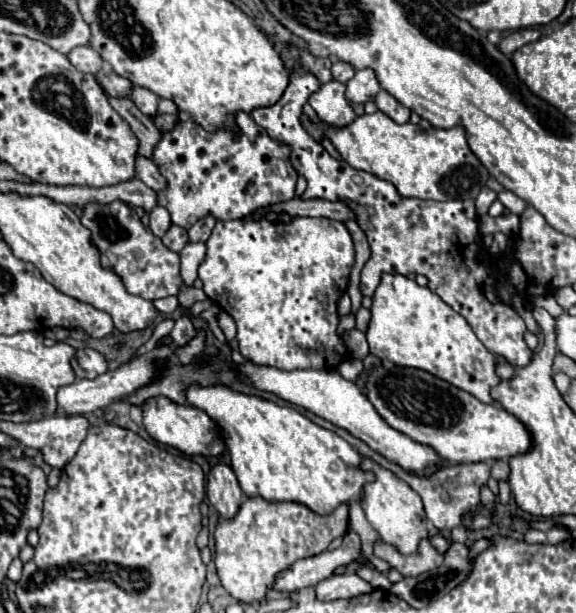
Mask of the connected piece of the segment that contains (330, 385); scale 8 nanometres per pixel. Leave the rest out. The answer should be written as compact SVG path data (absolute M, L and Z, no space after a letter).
M250 361L244 365L238 365L238 369L258 389L276 393L284 401L304 407L304 409L332 421L334 425L348 429L354 437L368 443L372 449L376 449L384 457L390 457L390 461L398 461L398 465L406 465L406 469L414 469L414 473L430 473L430 469L438 469L438 465L442 465L442 459L428 445L416 443L410 437L406 437L404 433L398 433L396 429L386 425L386 421L382 421L382 417L378 417L378 413L370 405L370 401L366 401L366 395L354 383L346 381L336 371L328 371L328 369L282 371L276 367L254 365Z

